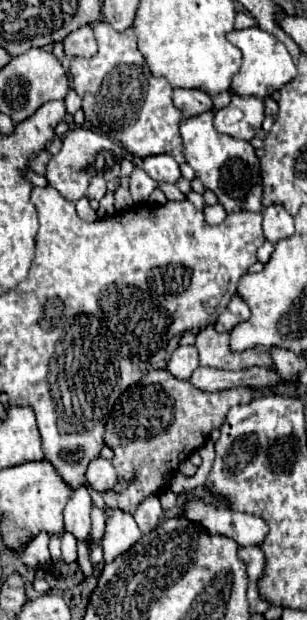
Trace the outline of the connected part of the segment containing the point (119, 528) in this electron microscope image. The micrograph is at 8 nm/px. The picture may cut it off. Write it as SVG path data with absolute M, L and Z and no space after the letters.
M105 508L105 532L101 538L105 562L125 554L139 538L141 530L131 512L123 512L121 508Z

